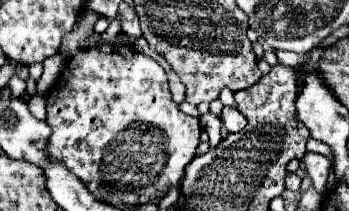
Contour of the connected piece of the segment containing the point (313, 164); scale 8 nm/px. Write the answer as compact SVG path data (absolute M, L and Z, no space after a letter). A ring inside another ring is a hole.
M306 153L304 155L304 167L306 167L306 173L310 175L314 187L318 193L324 193L324 187L326 187L326 181L328 181L328 173L330 173L330 167L332 167L332 161L324 155L316 155L316 153Z

